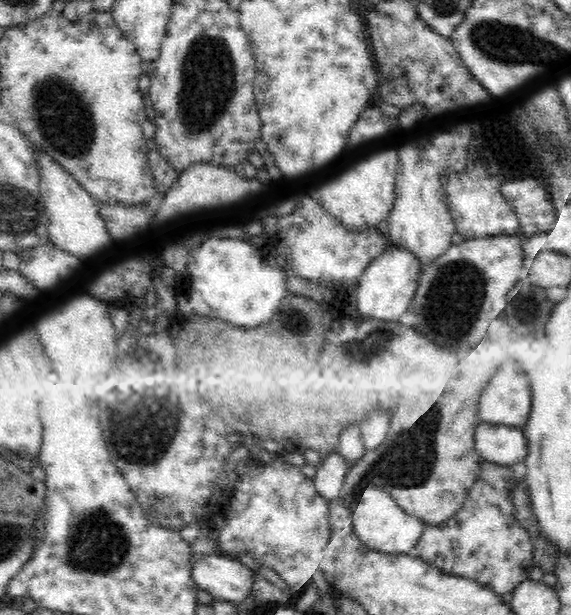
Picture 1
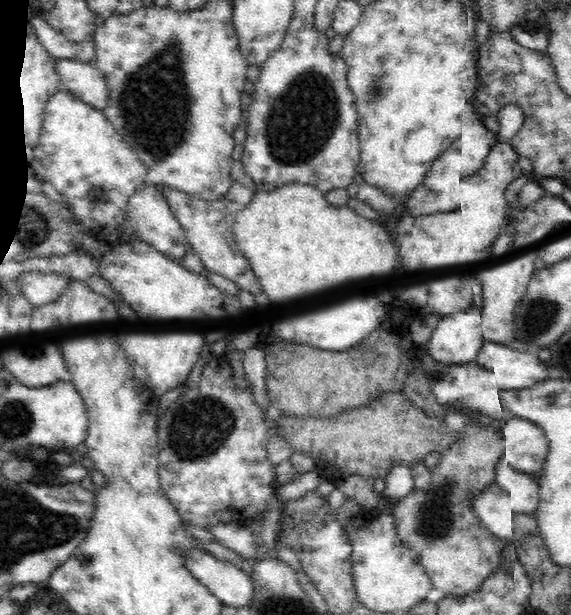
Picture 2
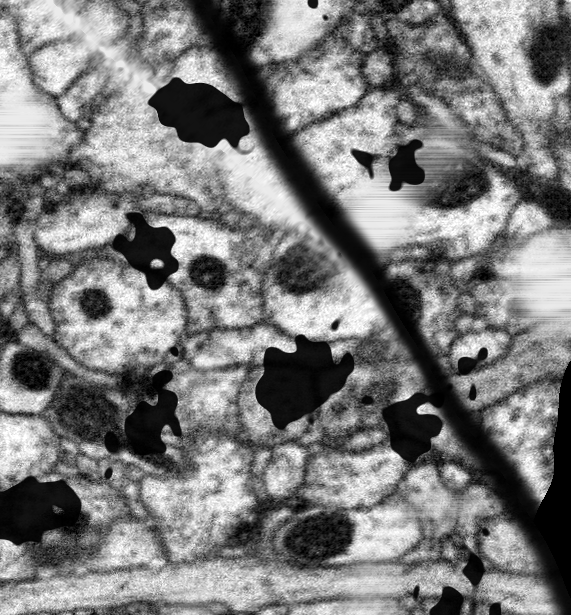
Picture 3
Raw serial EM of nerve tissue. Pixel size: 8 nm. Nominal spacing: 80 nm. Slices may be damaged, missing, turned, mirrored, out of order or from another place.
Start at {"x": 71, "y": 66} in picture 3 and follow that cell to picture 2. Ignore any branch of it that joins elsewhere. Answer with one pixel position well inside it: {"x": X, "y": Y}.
{"x": 85, "y": 81}

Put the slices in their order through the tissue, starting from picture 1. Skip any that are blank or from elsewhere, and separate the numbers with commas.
1, 2, 3

